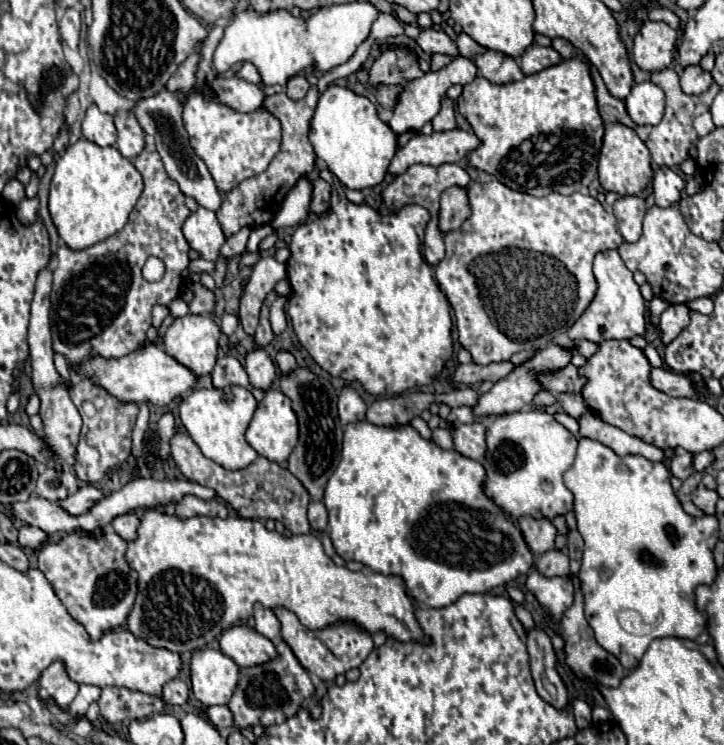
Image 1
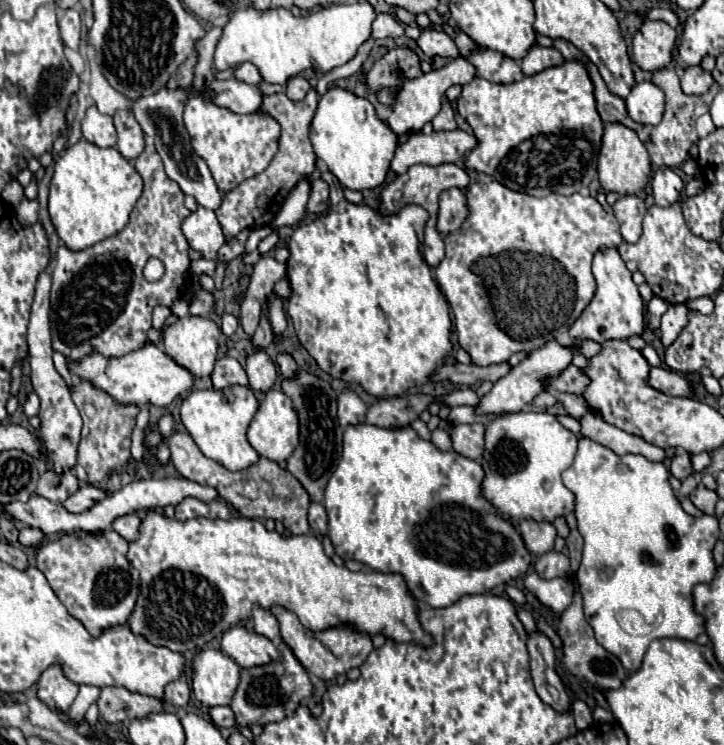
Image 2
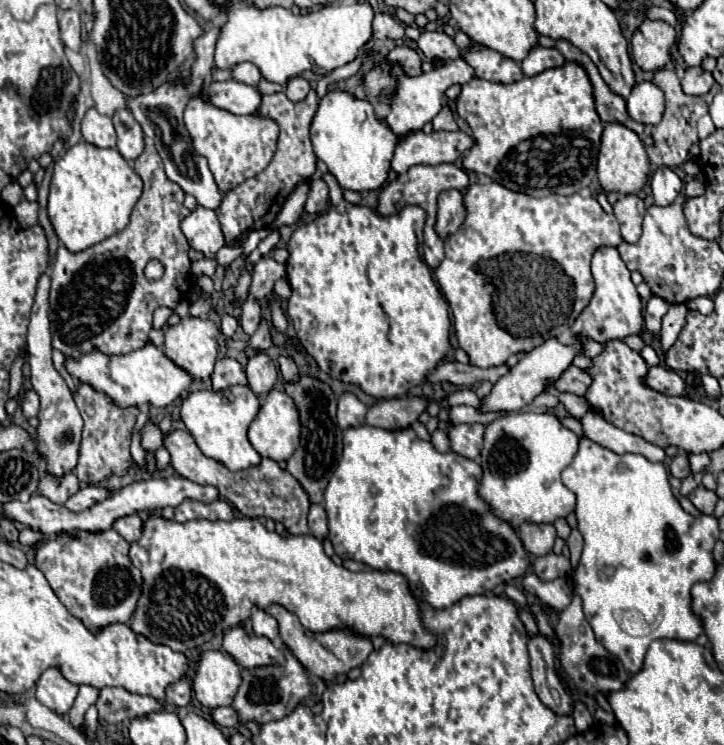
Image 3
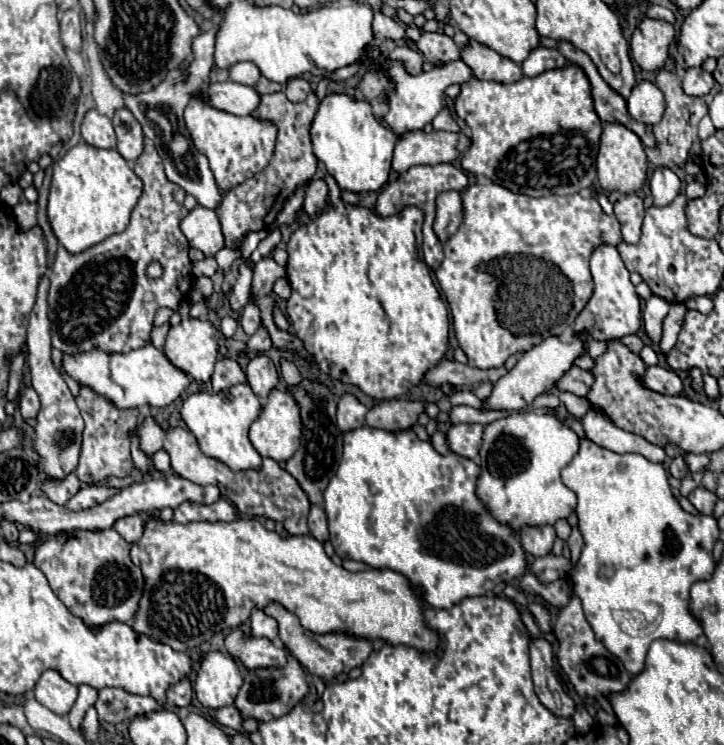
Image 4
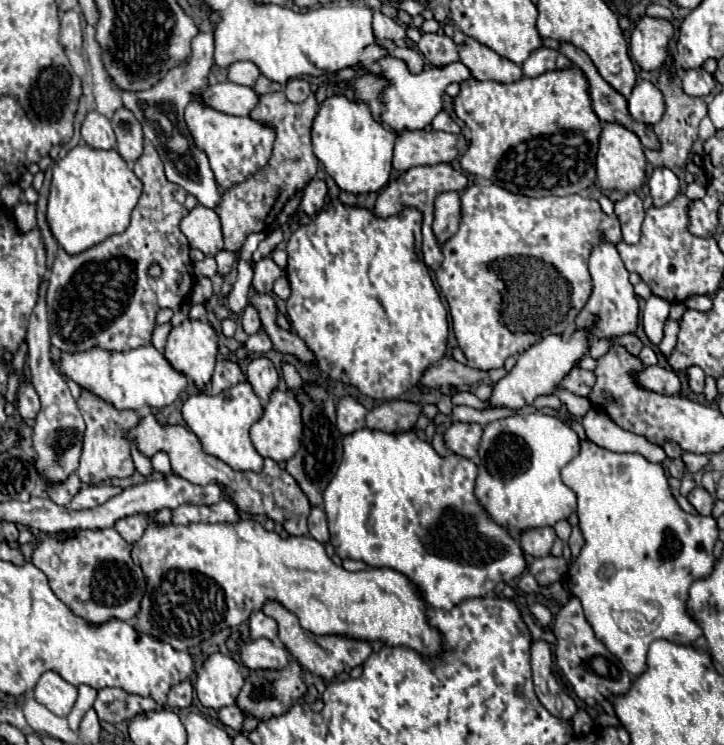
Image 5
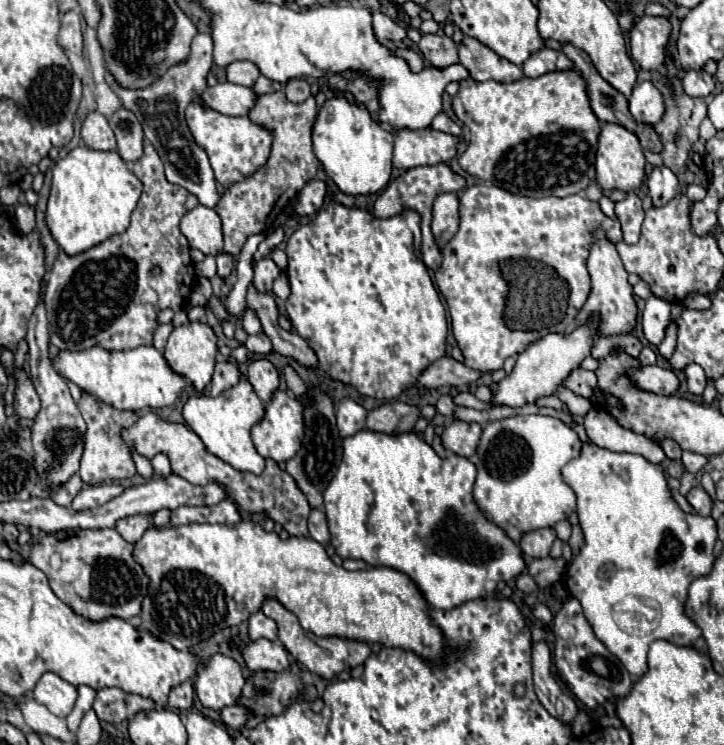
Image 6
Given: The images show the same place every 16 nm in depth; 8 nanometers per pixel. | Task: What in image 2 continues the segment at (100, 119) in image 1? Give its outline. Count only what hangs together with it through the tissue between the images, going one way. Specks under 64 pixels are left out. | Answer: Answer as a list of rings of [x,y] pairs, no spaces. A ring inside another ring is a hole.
[[[94,106],[88,108],[82,120],[82,136],[84,140],[100,146],[100,148],[114,148],[116,146],[116,130],[112,118],[100,114]]]

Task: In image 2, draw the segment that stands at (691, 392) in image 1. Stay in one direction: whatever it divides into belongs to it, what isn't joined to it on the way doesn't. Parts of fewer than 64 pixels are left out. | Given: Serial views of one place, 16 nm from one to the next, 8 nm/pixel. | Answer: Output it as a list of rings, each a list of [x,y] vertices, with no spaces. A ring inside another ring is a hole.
[[[662,366],[650,368],[648,384],[654,390],[668,394],[668,396],[690,396],[690,384],[680,374],[676,374],[674,370],[668,370]]]

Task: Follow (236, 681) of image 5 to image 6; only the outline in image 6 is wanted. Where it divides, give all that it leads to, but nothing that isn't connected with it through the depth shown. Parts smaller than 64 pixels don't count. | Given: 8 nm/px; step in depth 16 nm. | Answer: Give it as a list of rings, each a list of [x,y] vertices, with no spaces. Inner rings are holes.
[[[216,654],[198,672],[194,688],[202,706],[212,710],[222,710],[238,702],[244,684],[246,680],[240,664],[234,658]]]

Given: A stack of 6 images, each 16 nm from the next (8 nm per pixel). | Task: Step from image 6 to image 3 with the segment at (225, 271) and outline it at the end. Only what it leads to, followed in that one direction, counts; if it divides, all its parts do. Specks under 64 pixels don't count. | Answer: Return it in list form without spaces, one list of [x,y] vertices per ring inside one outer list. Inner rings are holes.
[[[242,244],[222,246],[222,248],[218,250],[218,254],[216,254],[216,262],[218,262],[218,266],[222,266],[224,270],[228,270],[230,264],[232,264],[238,256],[242,256]]]

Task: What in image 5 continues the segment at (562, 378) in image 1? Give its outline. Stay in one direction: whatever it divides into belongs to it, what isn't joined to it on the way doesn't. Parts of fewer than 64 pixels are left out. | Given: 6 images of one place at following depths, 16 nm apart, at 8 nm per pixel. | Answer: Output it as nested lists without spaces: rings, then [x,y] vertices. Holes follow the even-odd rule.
[[[574,368],[564,380],[562,380],[562,388],[578,394],[578,396],[590,396],[592,388],[596,384],[596,376],[594,372],[588,372],[588,370],[582,370],[582,368]]]

